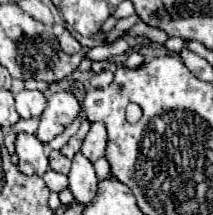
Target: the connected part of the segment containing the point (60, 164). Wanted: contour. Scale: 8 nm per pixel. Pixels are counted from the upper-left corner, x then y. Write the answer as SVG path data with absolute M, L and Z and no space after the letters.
M50 150L50 156L48 158L50 158L50 168L54 172L60 172L60 174L68 174L70 172L72 162L66 156L62 156L58 150Z

